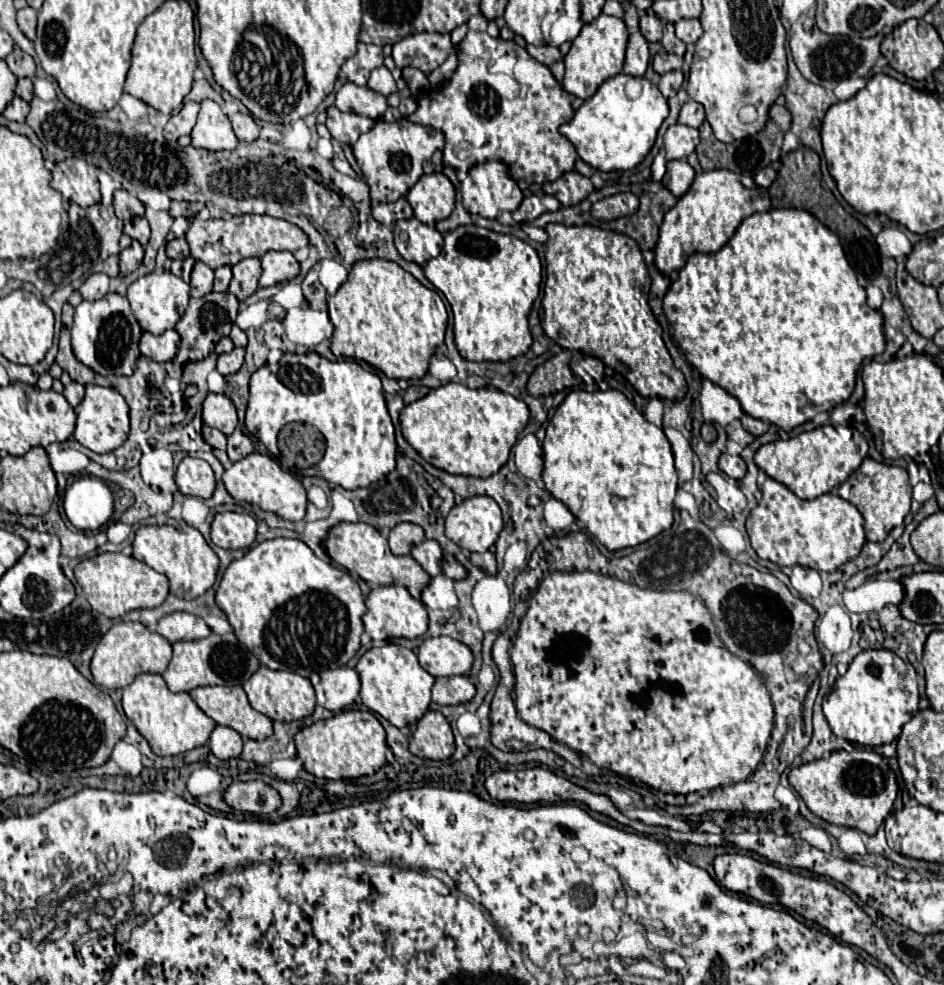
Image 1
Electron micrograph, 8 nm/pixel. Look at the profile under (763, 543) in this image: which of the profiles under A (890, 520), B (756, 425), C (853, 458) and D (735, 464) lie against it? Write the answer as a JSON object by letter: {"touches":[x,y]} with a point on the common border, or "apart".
{"A":{"touches":[857,510]},"B":"apart","C":{"touches":[796,494]},"D":"apart"}

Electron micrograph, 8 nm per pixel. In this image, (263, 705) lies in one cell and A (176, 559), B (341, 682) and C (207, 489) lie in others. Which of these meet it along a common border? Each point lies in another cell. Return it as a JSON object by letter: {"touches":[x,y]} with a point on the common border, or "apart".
{"A":"apart","B":{"touches":[314,690]},"C":"apart"}

